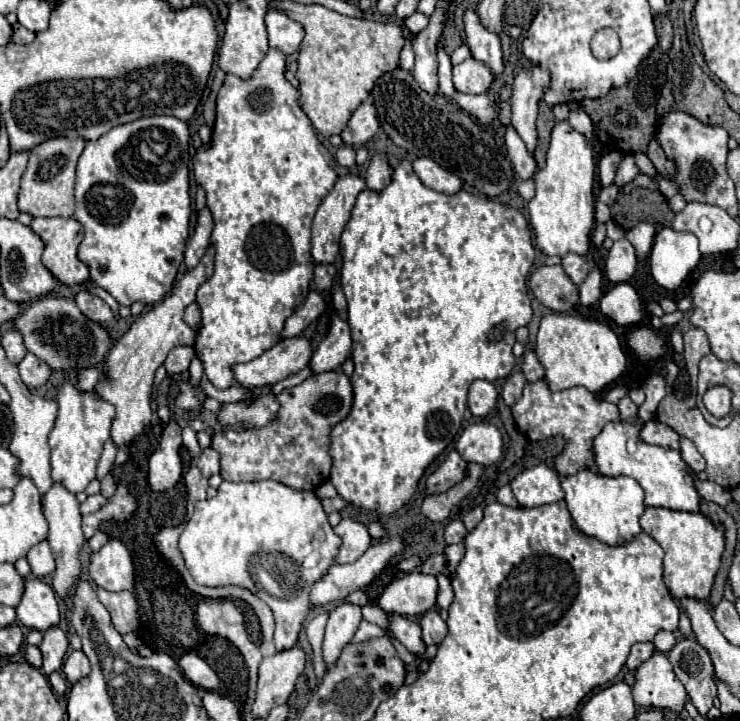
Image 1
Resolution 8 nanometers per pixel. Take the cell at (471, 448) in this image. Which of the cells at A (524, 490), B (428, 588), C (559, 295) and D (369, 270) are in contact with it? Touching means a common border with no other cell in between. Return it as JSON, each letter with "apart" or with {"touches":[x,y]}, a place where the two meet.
{"A":"apart","B":"apart","C":"apart","D":{"touches":[459,432]}}

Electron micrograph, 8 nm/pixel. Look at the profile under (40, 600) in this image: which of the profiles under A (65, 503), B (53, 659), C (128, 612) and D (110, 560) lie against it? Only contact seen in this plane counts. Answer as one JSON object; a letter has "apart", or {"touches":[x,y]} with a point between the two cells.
{"A":{"touches":[53,590]},"B":{"touches":[50,627]},"C":"apart","D":"apart"}

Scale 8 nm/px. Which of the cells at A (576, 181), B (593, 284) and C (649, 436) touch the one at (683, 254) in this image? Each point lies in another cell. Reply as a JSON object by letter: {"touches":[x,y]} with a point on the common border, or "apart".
{"A":"apart","B":"apart","C":"apart"}

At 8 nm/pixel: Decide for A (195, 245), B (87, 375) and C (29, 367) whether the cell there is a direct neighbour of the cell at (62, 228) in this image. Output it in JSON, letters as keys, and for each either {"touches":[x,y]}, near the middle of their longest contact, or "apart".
{"A":"apart","B":"apart","C":"apart"}

